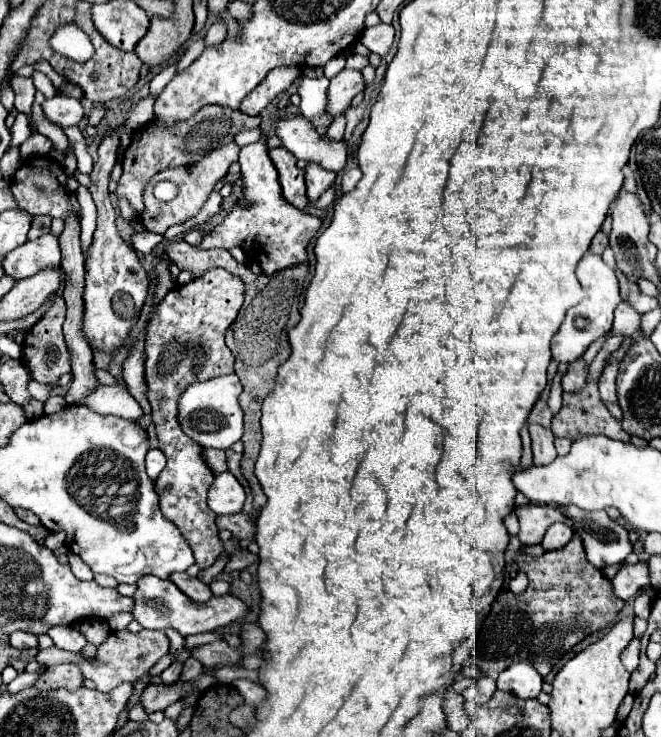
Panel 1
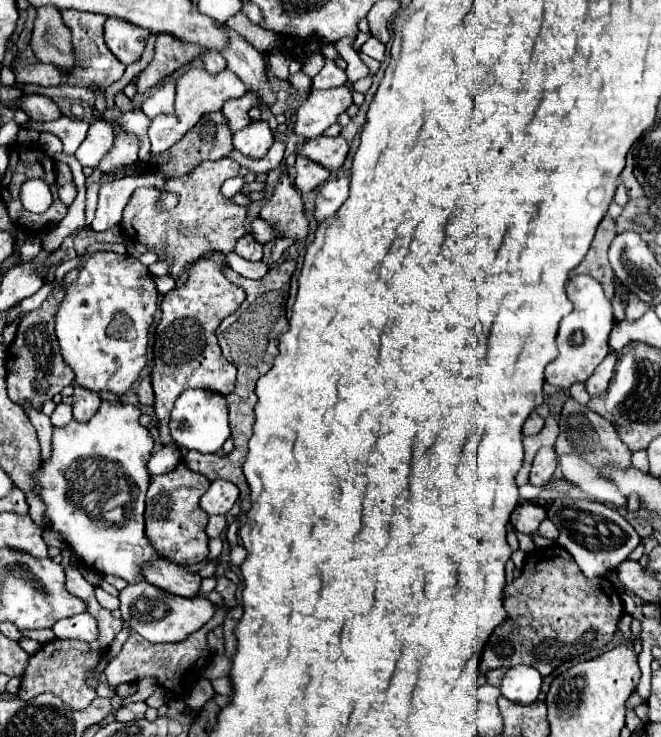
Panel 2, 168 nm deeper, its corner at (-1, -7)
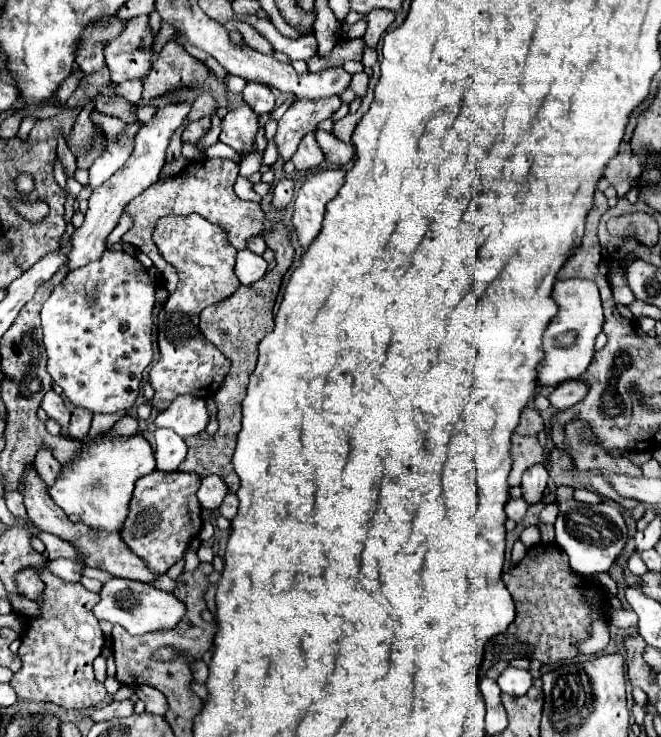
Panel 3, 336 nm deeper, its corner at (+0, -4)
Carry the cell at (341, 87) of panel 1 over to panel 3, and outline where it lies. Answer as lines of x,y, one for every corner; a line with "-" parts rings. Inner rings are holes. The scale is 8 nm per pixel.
337,96
319,100
297,100
279,120
279,128
275,134
279,158
287,162
295,154
301,138
311,134
321,120
331,118
339,110
339,106
341,98

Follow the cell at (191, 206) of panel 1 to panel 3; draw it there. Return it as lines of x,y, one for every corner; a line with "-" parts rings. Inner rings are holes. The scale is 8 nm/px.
203,158
189,162
179,176
173,176
169,180
159,180
153,184
153,188
147,188
137,196
137,200
129,202
125,208
125,214
133,218
133,226
123,234
123,242
133,244
139,252
147,254
157,270
161,272
161,280
167,286
169,292
177,288
177,270
165,262
165,258
159,254
155,242
153,242
153,228
161,216
187,216
187,214
201,214
205,220
221,226
227,232
227,240
235,250
243,250
247,238
259,236
263,230
263,212
257,202
245,202
233,192
233,184
239,176
239,166
233,164
227,158

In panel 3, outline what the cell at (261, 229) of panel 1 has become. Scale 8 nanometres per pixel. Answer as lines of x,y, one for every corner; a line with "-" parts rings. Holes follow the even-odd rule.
227,90
227,100
229,100
229,114
223,116
219,140
235,148
237,152
251,152
255,144
255,134
259,130
257,114
243,102
241,94

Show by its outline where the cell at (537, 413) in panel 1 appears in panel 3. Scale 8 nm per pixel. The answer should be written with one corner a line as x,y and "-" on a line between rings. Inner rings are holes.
525,408
515,432
523,434
523,436
535,436
539,430
543,430
543,426
545,424
543,424
543,418
539,416
539,412
535,408

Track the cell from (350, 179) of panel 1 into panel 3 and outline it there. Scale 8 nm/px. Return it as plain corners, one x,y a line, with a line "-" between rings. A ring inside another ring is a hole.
325,170
311,176
295,198
293,226
299,234
299,244
307,248
311,240
321,232
325,206
339,194
343,186
345,170

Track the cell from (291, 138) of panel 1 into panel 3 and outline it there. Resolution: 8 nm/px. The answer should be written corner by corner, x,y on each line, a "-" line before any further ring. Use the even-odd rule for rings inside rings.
315,130
315,140
319,144
319,148
325,154
325,160
337,166
345,166
351,162
355,150
351,144
341,142
339,138
335,138
331,132
323,132
323,130

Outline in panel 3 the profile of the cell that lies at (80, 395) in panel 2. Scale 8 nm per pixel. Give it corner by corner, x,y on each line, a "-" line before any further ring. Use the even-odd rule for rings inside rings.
75,408
69,422
69,434
73,438
83,438
91,428
91,418
93,414
87,408

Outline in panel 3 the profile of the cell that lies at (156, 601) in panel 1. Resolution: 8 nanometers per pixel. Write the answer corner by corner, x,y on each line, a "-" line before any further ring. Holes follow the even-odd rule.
125,578
107,580
101,590
101,602
97,604
97,608
93,608
99,620
121,624
129,634
171,630
181,622
181,618
185,616
185,610
187,610
185,604
179,598
175,598
171,592
153,588
151,584
145,584
145,582
135,582

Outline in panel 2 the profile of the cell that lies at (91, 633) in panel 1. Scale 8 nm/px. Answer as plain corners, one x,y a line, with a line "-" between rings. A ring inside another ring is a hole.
78,613
72,617
66,617
60,623
54,623
54,635
58,639
78,639
78,641
94,641
98,637
96,631
96,619
88,613

